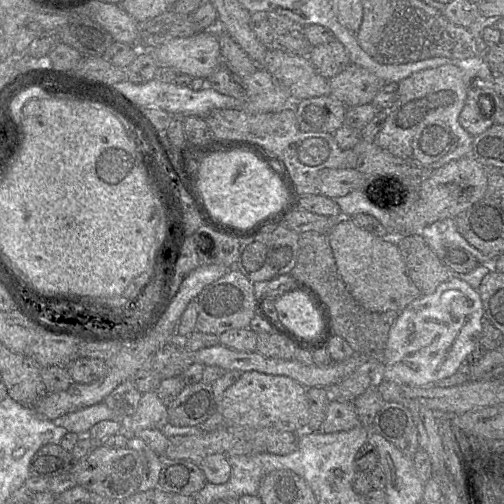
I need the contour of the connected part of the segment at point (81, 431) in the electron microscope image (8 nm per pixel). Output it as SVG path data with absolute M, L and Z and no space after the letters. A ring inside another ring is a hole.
M103 401L65 414L54 420L54 423L65 428L68 432L86 436L93 425L109 419L115 419L114 412Z

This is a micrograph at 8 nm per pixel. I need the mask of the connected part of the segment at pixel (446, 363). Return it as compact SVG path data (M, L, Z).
M450 277L428 295L420 295L402 310L392 325L382 353L378 379L414 386L435 386L454 375L475 349L482 333L483 303L478 290Z

